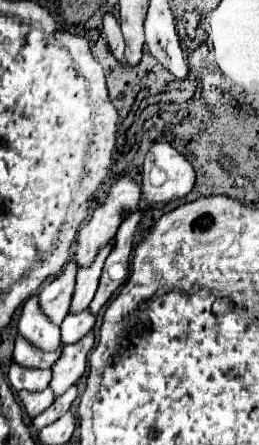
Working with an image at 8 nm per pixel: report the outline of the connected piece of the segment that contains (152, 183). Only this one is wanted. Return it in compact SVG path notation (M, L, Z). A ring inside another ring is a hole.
M161 141L155 143L143 163L143 191L141 191L141 199L139 199L139 211L147 211L147 209L155 209L161 205L167 205L171 201L183 199L195 185L195 171L191 167L191 163L177 151L173 149L169 143Z

